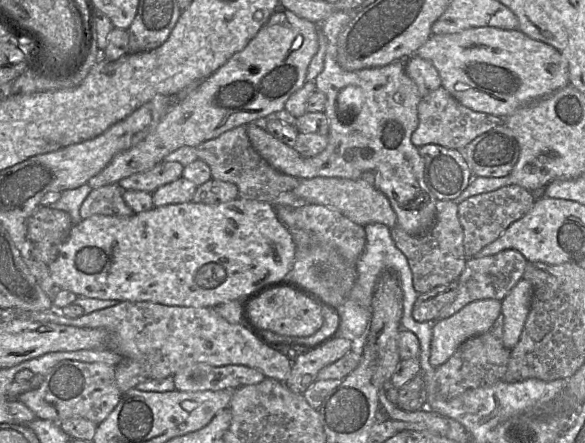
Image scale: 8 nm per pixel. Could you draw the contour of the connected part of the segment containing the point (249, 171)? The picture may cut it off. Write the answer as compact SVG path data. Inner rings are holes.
M246 125L235 127L217 138L207 140L198 145L196 150L198 159L209 165L212 178L236 184L239 197L243 199L272 202L281 193L292 192L301 181L278 171L259 155L249 140Z

